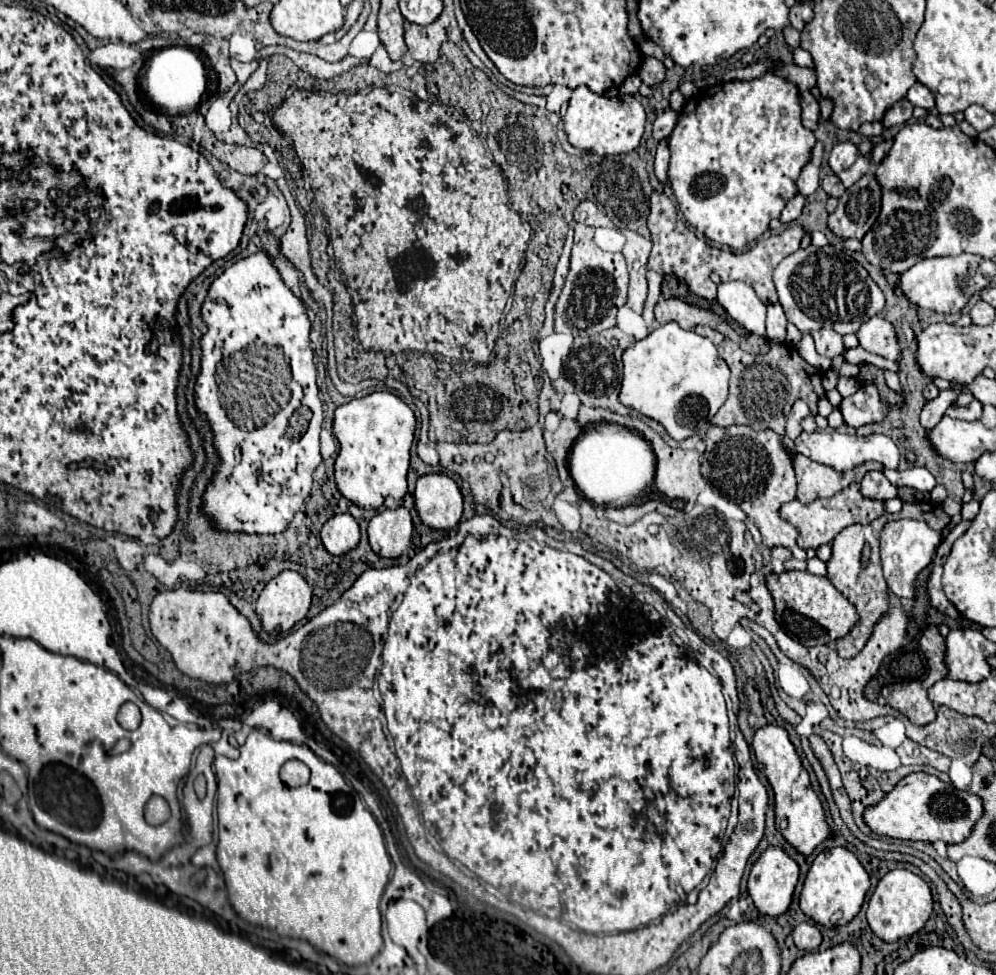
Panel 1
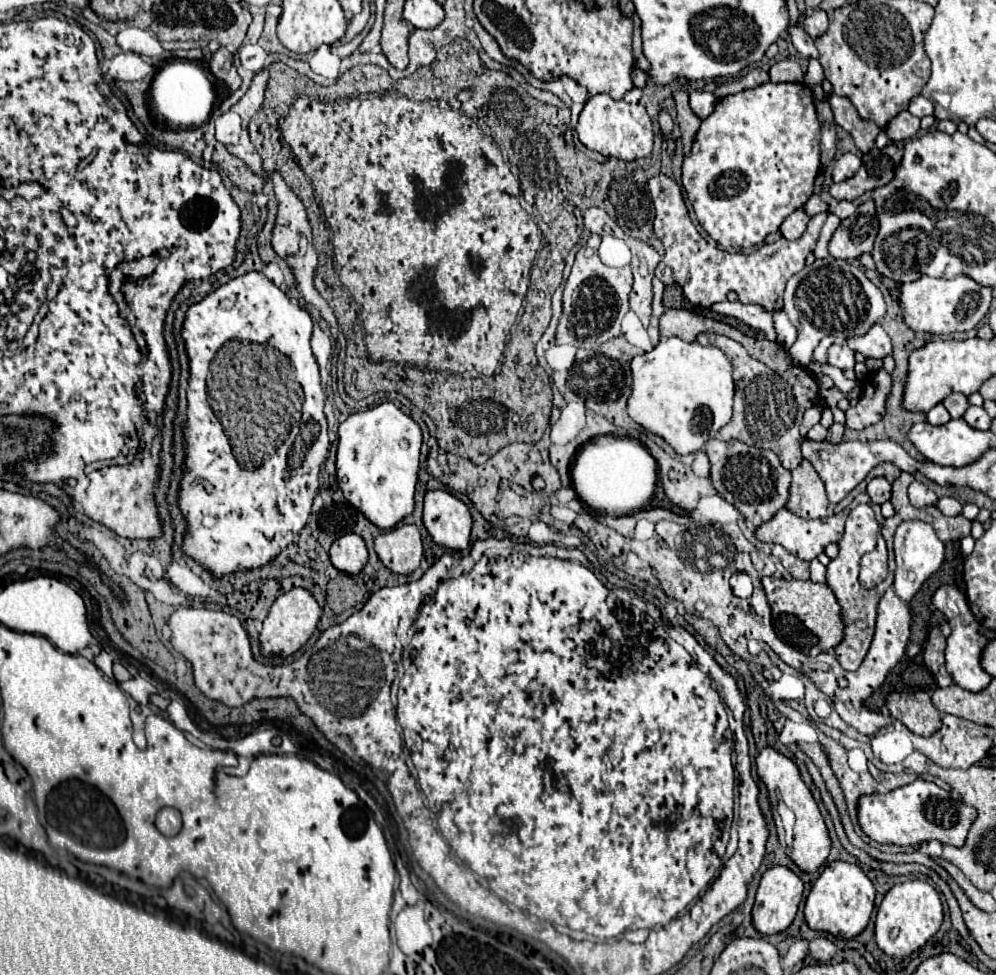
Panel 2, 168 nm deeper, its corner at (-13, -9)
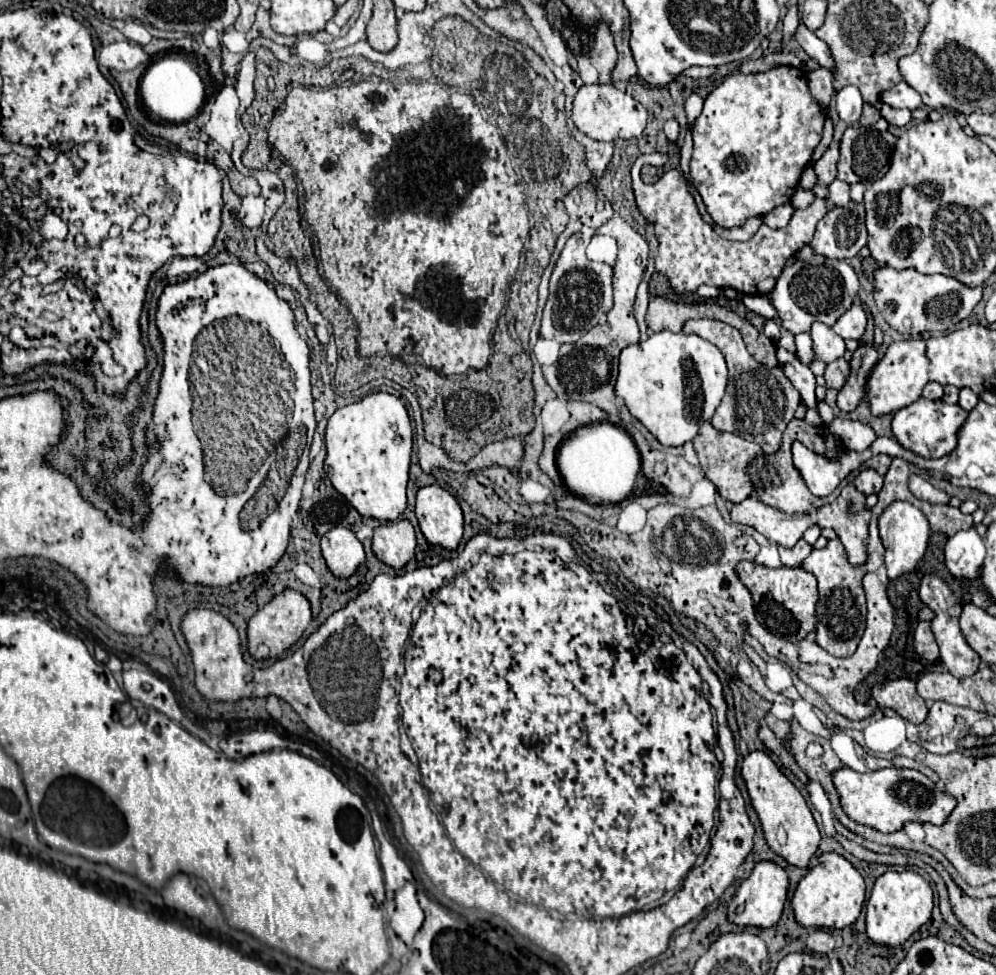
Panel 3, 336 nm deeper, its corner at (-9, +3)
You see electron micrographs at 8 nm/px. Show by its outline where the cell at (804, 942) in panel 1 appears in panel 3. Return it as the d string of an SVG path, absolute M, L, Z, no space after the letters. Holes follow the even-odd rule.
M810 929L810 935L806 939L806 945L812 953L818 955L828 955L830 951L834 951L834 937L830 931L824 929Z

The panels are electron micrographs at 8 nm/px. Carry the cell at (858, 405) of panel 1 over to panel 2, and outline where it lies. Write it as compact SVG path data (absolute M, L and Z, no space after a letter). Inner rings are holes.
M884 369L874 373L864 383L860 401L856 405L848 407L848 411L846 411L848 427L862 431L866 427L878 423L878 419L882 419L882 411L886 411L886 399L890 395L890 387L892 387L890 373L886 373Z

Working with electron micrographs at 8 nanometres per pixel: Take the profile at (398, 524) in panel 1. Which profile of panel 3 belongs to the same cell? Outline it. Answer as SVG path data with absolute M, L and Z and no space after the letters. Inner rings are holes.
M392 521L374 529L372 551L384 565L392 569L402 569L410 559L414 559L414 549L416 535L410 521Z

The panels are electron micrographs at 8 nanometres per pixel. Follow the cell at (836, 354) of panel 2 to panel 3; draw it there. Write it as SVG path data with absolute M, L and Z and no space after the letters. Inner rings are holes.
M812 323L810 335L812 335L812 347L814 347L816 359L830 363L844 355L844 351L846 351L844 339L840 335L836 335L832 331L832 327L828 327L824 323Z

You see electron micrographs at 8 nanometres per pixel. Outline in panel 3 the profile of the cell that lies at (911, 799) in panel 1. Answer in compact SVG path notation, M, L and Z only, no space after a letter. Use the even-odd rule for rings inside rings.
M842 767L834 771L834 787L840 795L840 803L844 813L866 827L872 827L882 833L894 833L904 827L908 821L942 825L946 817L956 807L956 799L936 789L936 785L918 771L912 769L880 769L858 773L854 769Z

